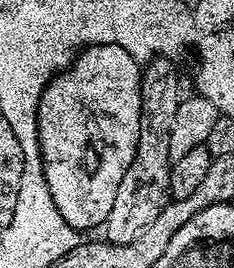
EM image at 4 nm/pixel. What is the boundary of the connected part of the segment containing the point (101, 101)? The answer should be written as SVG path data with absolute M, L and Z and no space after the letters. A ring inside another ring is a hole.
M95 43L44 88L36 110L44 176L55 207L76 230L99 228L108 219L117 187L137 152L142 75L141 64L122 45Z

